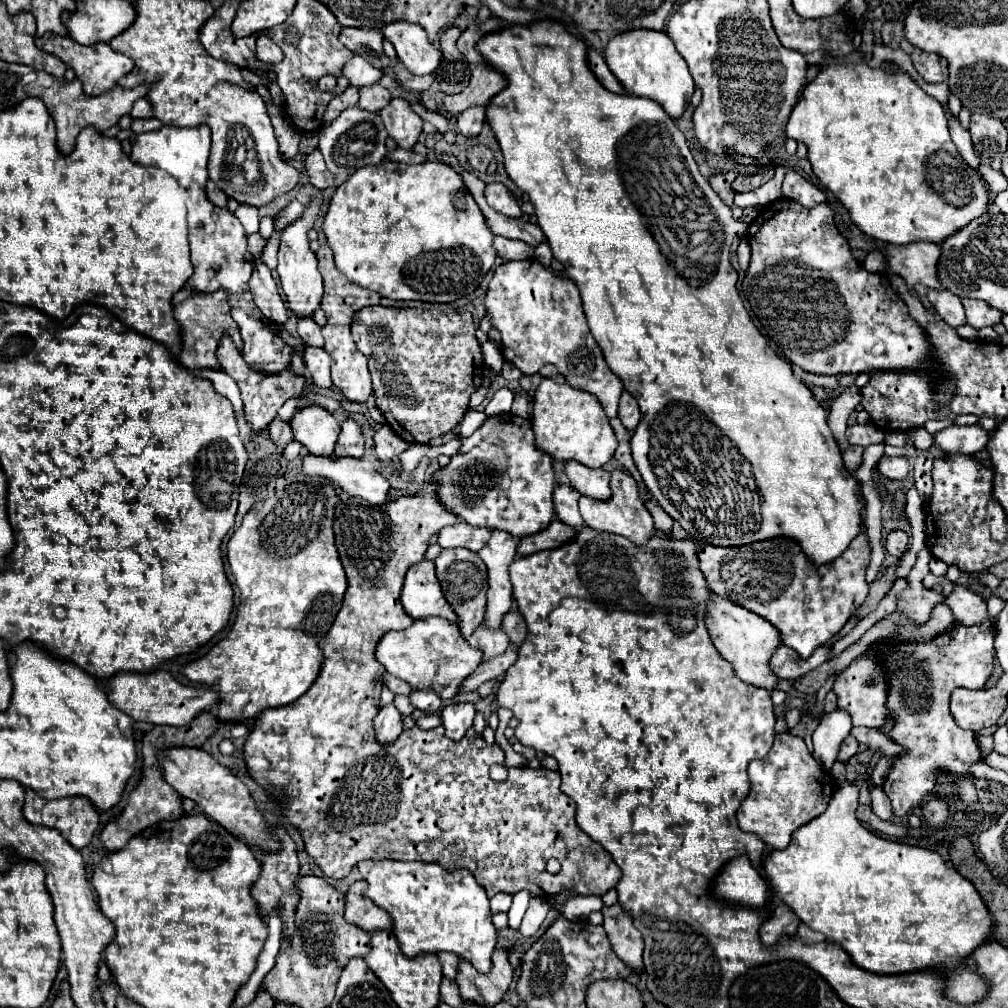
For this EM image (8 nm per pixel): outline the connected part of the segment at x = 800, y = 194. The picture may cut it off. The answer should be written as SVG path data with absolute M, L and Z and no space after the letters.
M797 172L785 174L783 196L805 208L813 208L817 202L825 202L825 194L811 182L807 182L803 176L799 176Z

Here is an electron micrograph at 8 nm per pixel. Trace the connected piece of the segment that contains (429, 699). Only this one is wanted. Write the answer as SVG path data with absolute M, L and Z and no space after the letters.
M413 690L409 694L409 700L413 708L425 712L425 714L437 714L441 708L441 698L433 690Z

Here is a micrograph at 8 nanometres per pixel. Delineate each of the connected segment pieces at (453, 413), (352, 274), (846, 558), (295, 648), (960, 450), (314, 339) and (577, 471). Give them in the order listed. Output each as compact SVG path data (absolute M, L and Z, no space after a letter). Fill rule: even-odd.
M367 306L363 310L359 310L355 314L355 320L351 324L351 334L353 340L357 344L357 348L369 358L369 370L371 370L371 378L373 378L373 394L377 400L377 408L383 412L387 424L393 428L395 434L399 434L403 440L407 442L419 442L419 444L427 444L431 438L443 436L447 432L451 432L455 426L459 426L459 422L463 420L463 414L469 410L469 398L471 394L481 386L483 382L483 354L481 354L481 346L477 342L475 336L475 320L471 316L471 312L441 312L441 310L421 310L421 308L385 308L385 306Z
M385 160L383 164L377 166L367 166L367 168L359 168L353 176L349 176L349 180L345 180L333 194L331 202L329 202L329 210L323 216L323 232L327 236L327 242L333 250L335 256L335 266L355 284L359 284L361 288L367 290L375 290L385 298L391 300L423 300L423 302L453 302L461 296L471 294L479 282L483 280L483 276L491 270L497 252L493 250L491 242L493 242L493 234L491 230L485 226L485 218L479 210L479 206L475 204L473 196L465 190L461 176L447 164L443 162L423 162L419 166L405 166L405 164L395 164Z
M865 526L853 540L853 546L843 552L843 556L823 566L811 562L809 556L799 548L799 542L785 536L753 542L739 548L699 544L699 568L705 574L709 588L717 596L729 598L731 602L769 620L779 628L783 644L797 650L803 658L809 658L815 648L833 638L863 604L869 592L865 582L865 568L869 566L869 560L871 546ZM721 554L737 554L731 558L741 564L741 578L721 578Z
M295 482L267 498L261 510L249 510L237 532L231 536L227 544L227 558L235 584L241 590L235 622L217 646L181 668L191 682L203 684L221 696L217 712L219 722L237 724L255 718L267 708L291 704L315 682L323 660L317 644L331 628L347 588L347 578L339 562L333 536L335 502L337 494L331 484Z
M951 424L949 428L933 434L933 444L943 454L975 454L985 448L989 432L985 432L979 424L973 426L957 426Z
M299 316L297 318L297 332L309 346L323 346L321 326L311 316Z
M567 460L565 462L565 474L571 482L571 486L575 486L579 490L579 494L591 496L595 500L605 500L611 496L611 488L609 488L609 474L599 468L599 470L591 470L575 460Z

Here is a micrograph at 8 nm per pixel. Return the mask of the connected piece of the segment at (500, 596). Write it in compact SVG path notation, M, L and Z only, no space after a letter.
M493 530L489 542L479 550L479 558L487 564L489 570L489 590L487 590L487 608L483 624L489 630L499 630L503 616L513 606L511 582L509 582L509 564L517 554L517 540L507 534Z

